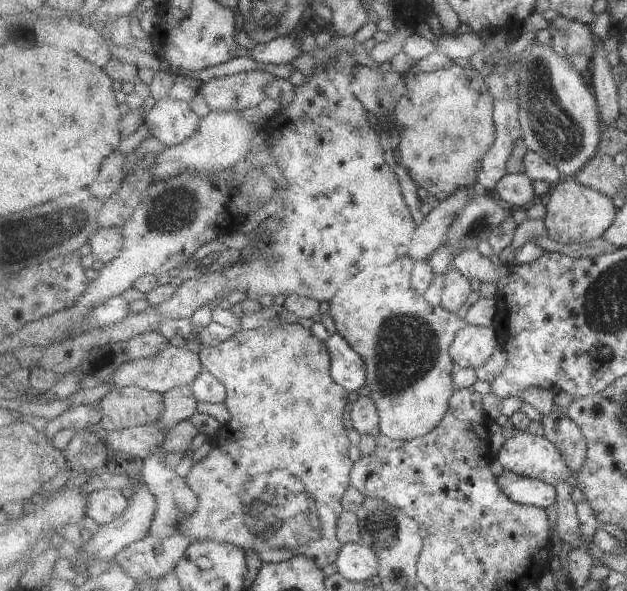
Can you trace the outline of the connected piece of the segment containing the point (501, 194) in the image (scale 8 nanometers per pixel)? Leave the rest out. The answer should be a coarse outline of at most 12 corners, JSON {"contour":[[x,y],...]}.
{"contour":[[525,173],[507,174],[494,194],[512,209],[534,198],[533,180]]}

